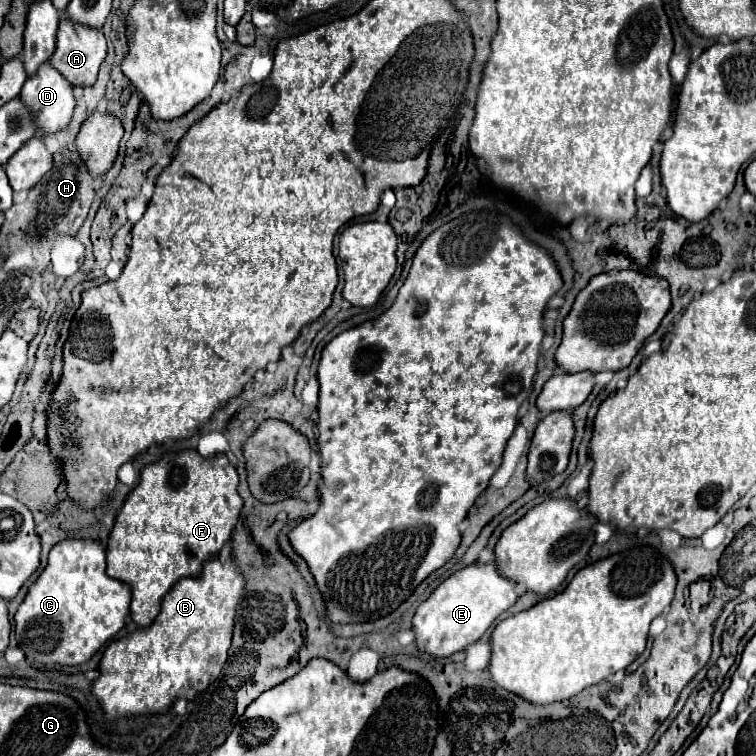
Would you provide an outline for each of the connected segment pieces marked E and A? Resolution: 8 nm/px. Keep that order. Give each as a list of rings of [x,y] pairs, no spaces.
[[[496,561],[486,565],[472,563],[458,569],[446,581],[442,581],[416,609],[412,625],[416,629],[418,649],[434,657],[448,657],[456,651],[466,649],[470,643],[478,641],[494,623],[494,619],[510,609],[516,599],[516,583],[498,573]]]
[[[64,15],[60,17],[60,29],[56,35],[56,51],[50,57],[50,65],[76,89],[76,87],[92,87],[98,77],[98,69],[106,59],[106,39],[102,31],[94,31],[88,27],[78,27],[70,23]]]

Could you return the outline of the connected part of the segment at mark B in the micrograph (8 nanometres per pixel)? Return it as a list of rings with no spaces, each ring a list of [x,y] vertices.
[[[230,555],[224,563],[212,557],[204,563],[200,575],[180,579],[164,597],[162,611],[150,627],[140,627],[134,633],[112,641],[100,661],[100,677],[92,683],[92,691],[98,697],[108,719],[138,715],[138,713],[164,713],[174,699],[194,699],[210,683],[214,683],[228,659],[228,649],[234,633],[234,617],[238,601],[244,595],[246,579],[238,569],[238,563]]]

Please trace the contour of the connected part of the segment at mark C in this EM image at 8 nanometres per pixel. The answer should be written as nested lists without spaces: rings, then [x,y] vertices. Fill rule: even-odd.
[[[68,537],[52,547],[46,569],[30,585],[14,615],[18,645],[26,651],[28,659],[38,663],[86,663],[124,627],[130,599],[130,585],[126,587],[126,583],[106,573],[106,549],[100,539]]]

